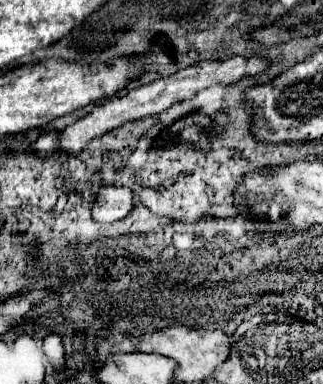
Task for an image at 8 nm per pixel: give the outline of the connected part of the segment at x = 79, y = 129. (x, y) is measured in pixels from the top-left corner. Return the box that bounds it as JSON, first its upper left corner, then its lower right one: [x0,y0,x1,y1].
[33,57,267,157]

